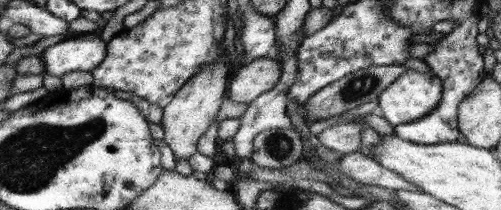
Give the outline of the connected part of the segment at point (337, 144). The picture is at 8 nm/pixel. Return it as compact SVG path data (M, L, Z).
M351 122L334 124L316 135L314 142L319 142L333 151L350 154L360 151L361 127Z

